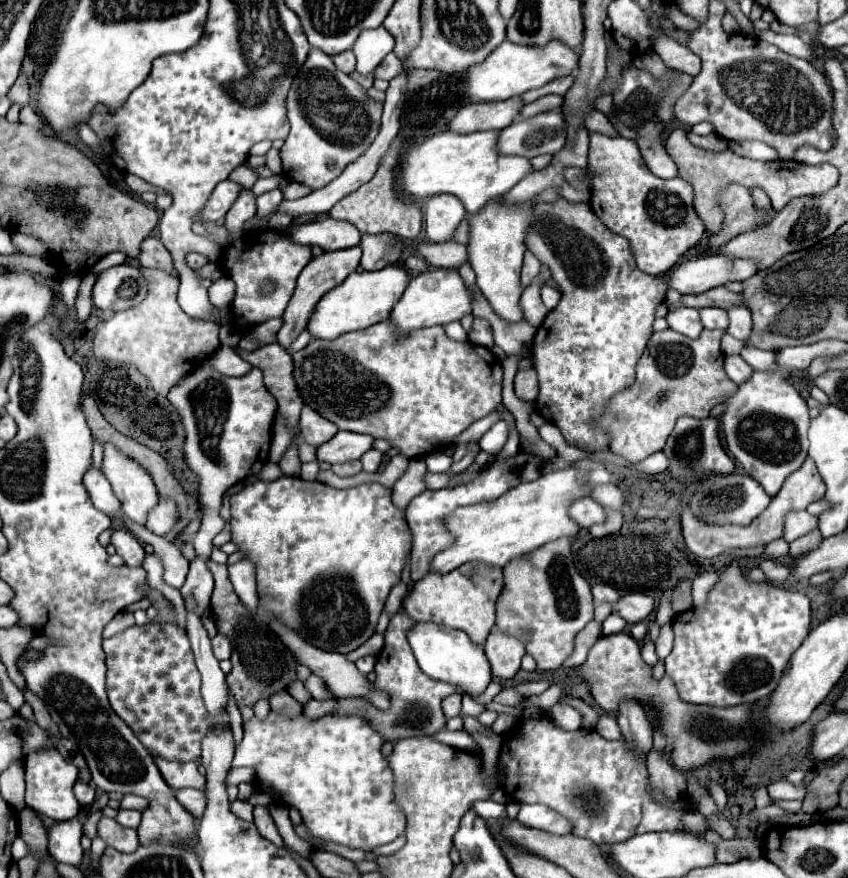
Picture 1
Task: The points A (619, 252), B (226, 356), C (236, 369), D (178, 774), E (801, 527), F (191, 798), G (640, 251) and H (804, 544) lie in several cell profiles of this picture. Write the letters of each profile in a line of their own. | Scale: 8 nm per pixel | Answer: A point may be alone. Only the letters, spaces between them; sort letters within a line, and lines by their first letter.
A
B C
D
E
F
G
H

